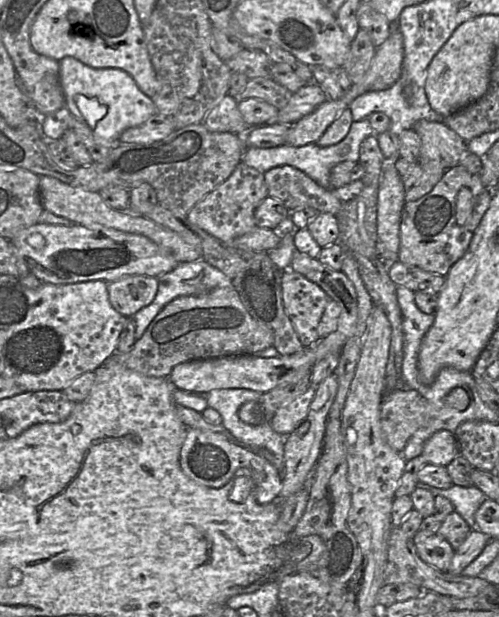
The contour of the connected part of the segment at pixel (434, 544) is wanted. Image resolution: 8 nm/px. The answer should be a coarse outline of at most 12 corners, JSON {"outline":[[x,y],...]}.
{"outline":[[419,530],[412,539],[419,557],[448,572],[455,550],[438,534]]}

